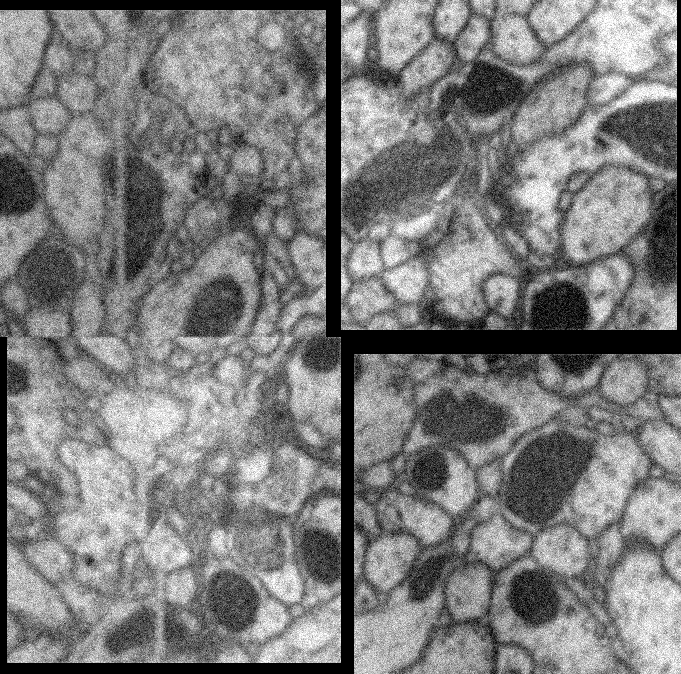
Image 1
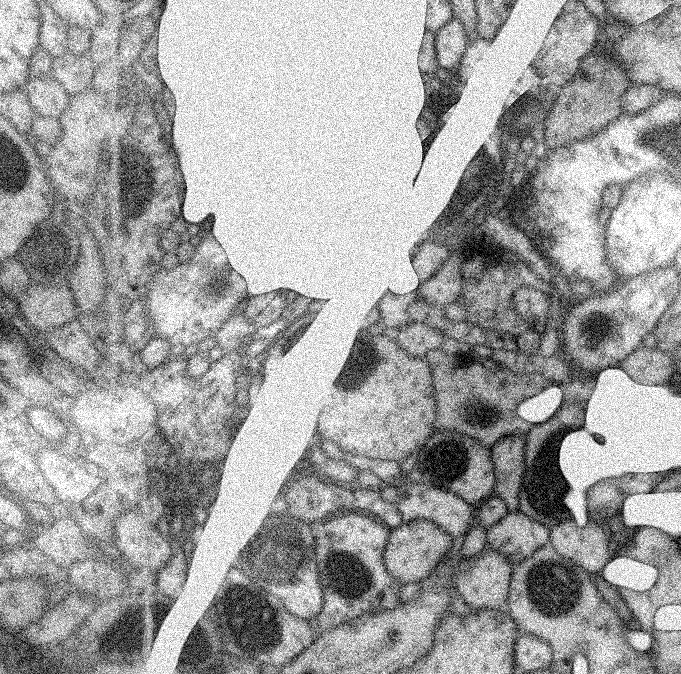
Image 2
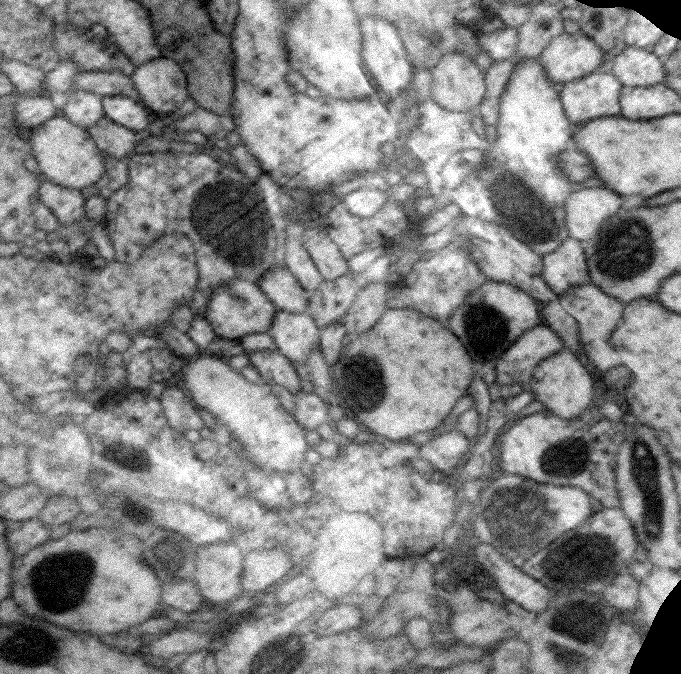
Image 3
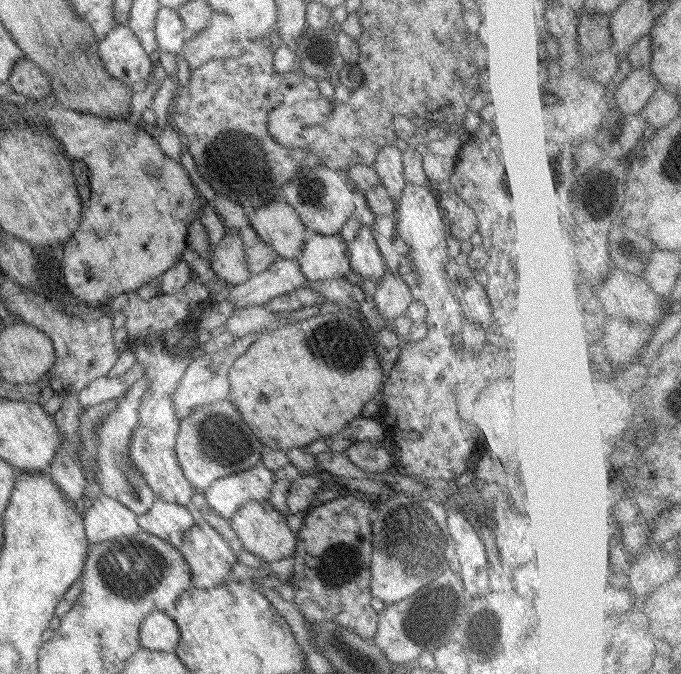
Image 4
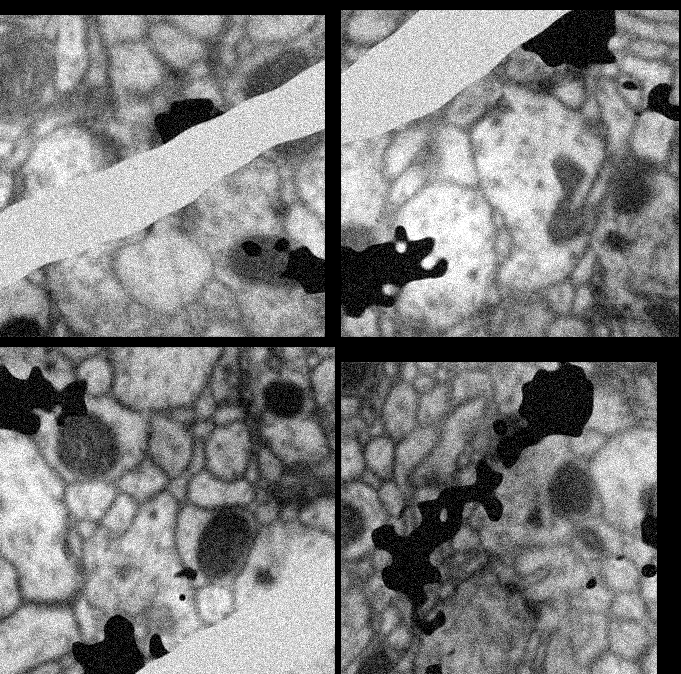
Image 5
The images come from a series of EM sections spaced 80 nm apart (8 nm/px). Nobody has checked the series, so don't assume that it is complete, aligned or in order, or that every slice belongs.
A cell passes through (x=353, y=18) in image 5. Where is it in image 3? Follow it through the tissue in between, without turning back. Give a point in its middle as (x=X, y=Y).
(x=458, y=82)

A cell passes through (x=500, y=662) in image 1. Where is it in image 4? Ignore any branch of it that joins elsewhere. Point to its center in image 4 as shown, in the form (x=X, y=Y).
(x=157, y=633)

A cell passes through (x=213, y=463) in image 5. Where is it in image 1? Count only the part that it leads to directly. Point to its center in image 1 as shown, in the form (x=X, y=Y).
(x=391, y=557)

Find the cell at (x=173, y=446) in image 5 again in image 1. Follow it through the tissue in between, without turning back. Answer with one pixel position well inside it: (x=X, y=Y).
(x=468, y=594)

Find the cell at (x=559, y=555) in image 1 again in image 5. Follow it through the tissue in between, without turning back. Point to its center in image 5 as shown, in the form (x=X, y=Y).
(x=90, y=500)

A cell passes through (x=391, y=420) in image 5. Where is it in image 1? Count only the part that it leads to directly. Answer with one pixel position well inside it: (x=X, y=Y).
(x=267, y=337)

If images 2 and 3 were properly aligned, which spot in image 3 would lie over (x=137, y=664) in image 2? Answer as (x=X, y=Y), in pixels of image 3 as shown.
(x=601, y=665)

